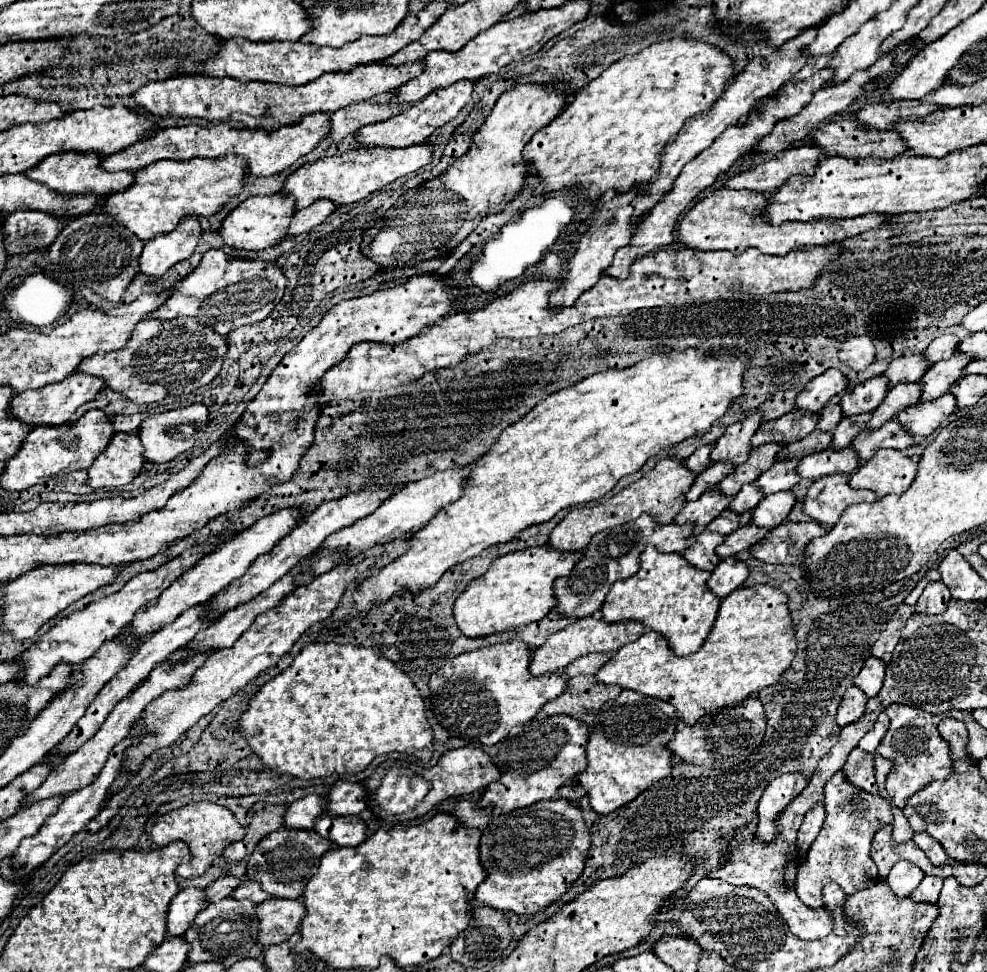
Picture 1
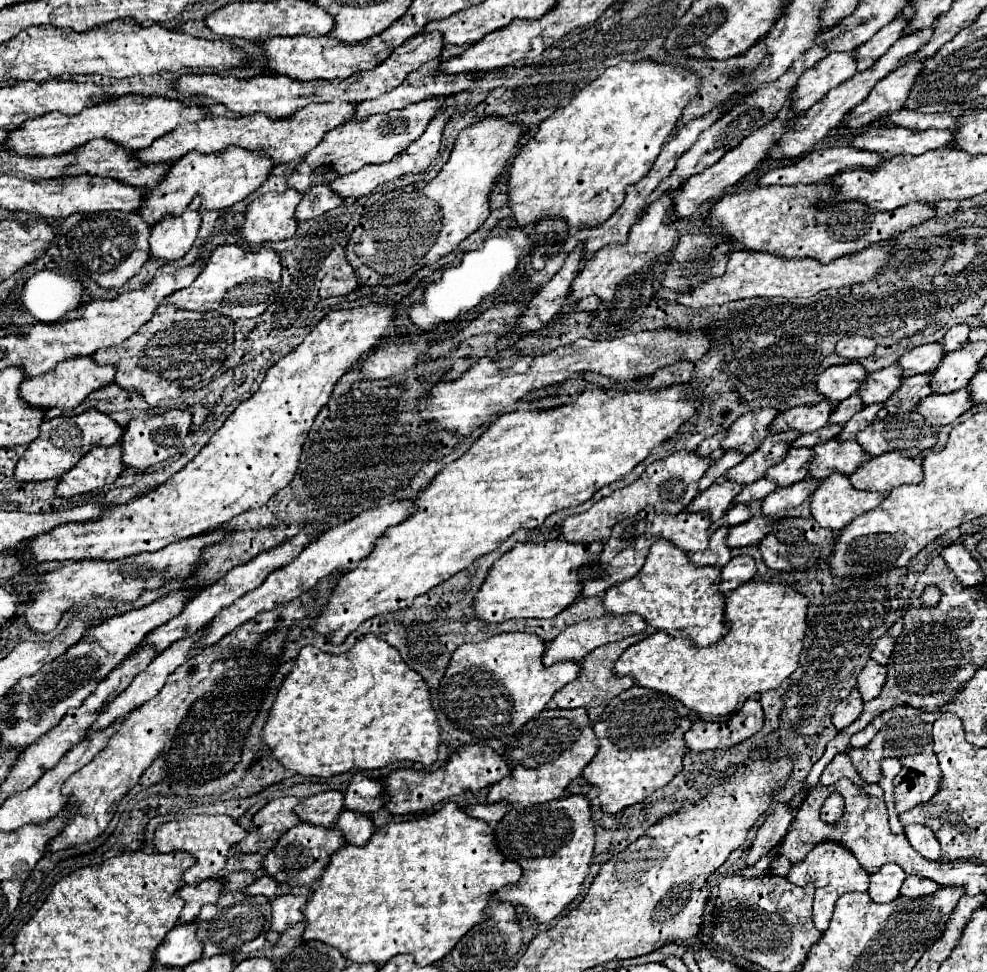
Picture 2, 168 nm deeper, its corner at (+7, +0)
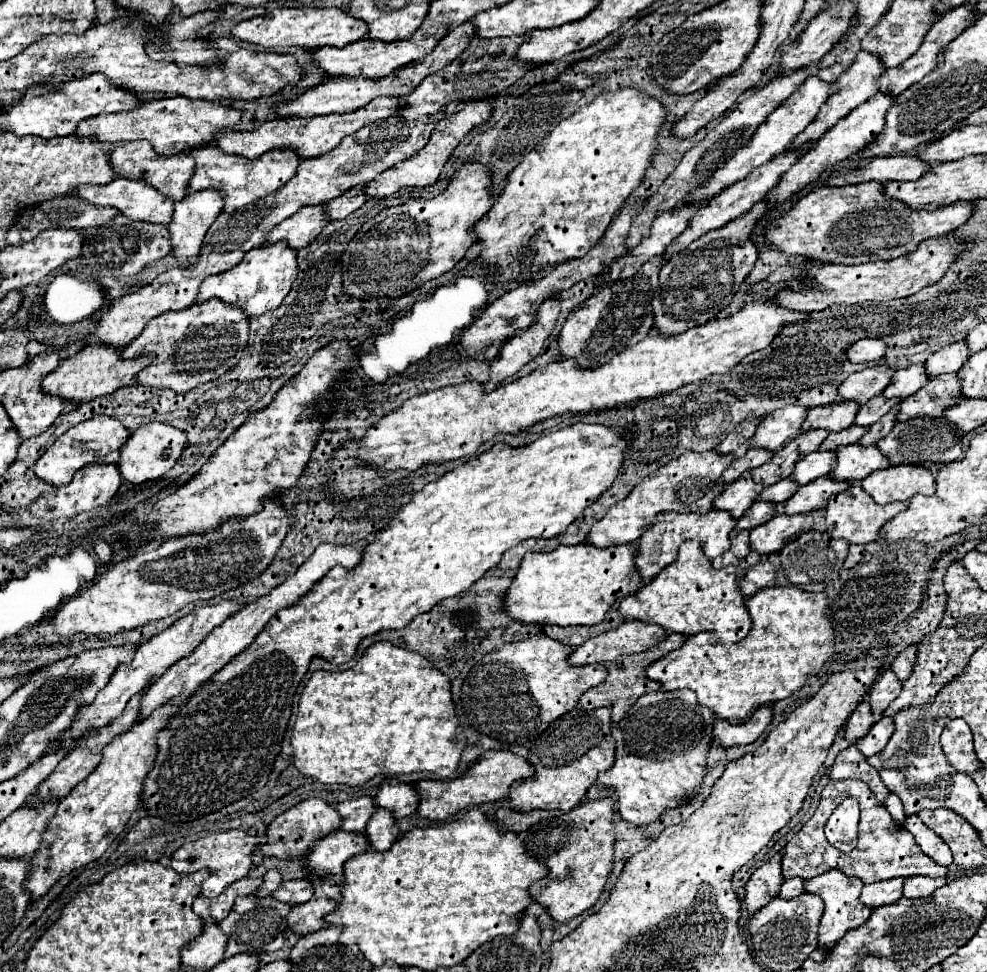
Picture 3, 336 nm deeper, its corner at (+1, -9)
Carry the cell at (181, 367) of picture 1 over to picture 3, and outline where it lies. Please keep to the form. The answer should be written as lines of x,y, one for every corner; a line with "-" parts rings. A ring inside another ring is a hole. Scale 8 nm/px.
210,298
202,304
194,304
190,308
176,310
176,312
166,312
166,314
160,314
158,318
150,320
148,326
144,328
144,332
122,350
122,356
132,358
132,356
154,352
156,358
152,360
150,366
146,366
138,374
138,382
142,382
144,386
170,388
176,394
186,394
188,390
192,390
204,382
212,382
218,376
222,376
224,372
228,372
232,366
236,366
236,362
242,358
246,344
248,344
248,318
246,318
246,314
242,314
242,310
238,310
238,306
224,304
218,298
216,300

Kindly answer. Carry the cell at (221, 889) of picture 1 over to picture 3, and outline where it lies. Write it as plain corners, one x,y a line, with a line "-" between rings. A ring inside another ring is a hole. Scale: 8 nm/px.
268,870
268,874
264,876
264,884
258,888
258,892
256,892
256,896
270,896
278,886
282,884
282,874
280,874
280,870

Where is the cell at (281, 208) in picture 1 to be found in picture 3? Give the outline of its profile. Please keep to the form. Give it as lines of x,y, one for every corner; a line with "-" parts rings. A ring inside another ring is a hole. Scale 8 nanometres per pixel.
304,206
292,218
280,222
270,234
268,242
286,240
290,248
306,248
316,240
316,236
326,228
330,222
328,214
324,214
322,206

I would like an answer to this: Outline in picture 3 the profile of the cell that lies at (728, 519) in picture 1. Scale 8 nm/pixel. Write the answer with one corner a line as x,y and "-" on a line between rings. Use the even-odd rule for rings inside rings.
754,502
754,504
750,506
750,510
746,510
746,514
738,520
738,524
736,524
736,528
734,528
732,534
738,534
740,530
752,530
752,528
756,528
756,526
772,520
774,516
776,516
774,504

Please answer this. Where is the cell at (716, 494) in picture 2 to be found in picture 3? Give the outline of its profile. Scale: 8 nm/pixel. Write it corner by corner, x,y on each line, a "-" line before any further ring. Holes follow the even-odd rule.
744,472
736,482
732,482
716,500
716,510
728,510
736,520
758,500
758,494
762,492
762,484
752,480
750,472

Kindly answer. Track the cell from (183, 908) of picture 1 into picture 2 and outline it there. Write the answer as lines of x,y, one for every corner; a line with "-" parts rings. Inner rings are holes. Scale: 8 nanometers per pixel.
208,879
196,885
182,885
176,895
184,901
184,909
180,913
180,923
192,923
200,909
206,903
216,903
222,893
222,883
218,879

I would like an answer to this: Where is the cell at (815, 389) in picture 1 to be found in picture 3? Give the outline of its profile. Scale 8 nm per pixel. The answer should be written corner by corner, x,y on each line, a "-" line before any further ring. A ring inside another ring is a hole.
876,364
862,372
854,372
844,380
838,394
840,398
858,400
860,404
866,404
868,400
884,392
884,386
890,384
890,378
894,376
894,372
896,370
886,364

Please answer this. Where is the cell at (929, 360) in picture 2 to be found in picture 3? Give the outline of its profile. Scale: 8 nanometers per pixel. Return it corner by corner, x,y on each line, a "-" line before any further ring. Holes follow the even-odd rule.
954,342
946,348
940,348
938,352
934,352
928,360
926,360
926,372
928,376
940,376
946,372
958,372
962,368
962,364
970,358
970,352
966,350
966,342

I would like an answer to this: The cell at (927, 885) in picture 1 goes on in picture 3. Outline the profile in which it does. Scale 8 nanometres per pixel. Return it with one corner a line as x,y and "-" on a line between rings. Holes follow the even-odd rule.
914,876
904,878
904,896
906,898
926,898
934,890
946,884
946,878
926,878
926,876

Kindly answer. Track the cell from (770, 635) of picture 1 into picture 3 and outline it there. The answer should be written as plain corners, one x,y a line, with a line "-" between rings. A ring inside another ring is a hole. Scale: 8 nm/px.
770,586
746,600
746,608
752,616
752,630
748,636
736,644
720,644
716,638
708,638
708,634
694,634
688,636
684,646
666,654
652,666
648,666
648,678
662,684
664,690
680,690
688,688
696,692
698,702
708,706
716,712
718,718
728,722
742,724
746,722
754,710
764,704
778,702
788,698
796,690
800,690
810,676
816,676
820,668
832,658
834,654
834,628
828,614
828,598
824,592
804,592
796,586

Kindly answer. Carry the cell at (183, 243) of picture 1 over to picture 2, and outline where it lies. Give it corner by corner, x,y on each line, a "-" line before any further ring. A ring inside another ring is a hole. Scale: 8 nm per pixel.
194,199
180,217
166,217
152,227
150,257
176,261
190,251
200,229
198,207
200,199

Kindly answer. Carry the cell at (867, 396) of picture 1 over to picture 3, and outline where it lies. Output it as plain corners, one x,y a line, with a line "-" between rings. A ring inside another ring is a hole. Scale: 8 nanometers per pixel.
914,364
902,370
896,370
896,376
892,378
892,382
886,386
884,396
892,398
892,396
900,396
900,398
908,398
914,392
918,392
924,384
928,382
928,374
926,368
922,364

